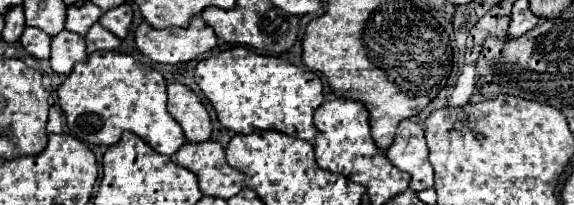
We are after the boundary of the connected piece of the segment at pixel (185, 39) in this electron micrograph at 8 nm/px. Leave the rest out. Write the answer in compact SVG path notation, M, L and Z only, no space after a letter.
M194 16L190 20L190 24L186 28L166 28L166 30L156 30L150 24L142 22L136 32L134 32L134 40L138 50L150 58L152 62L162 62L162 64L180 64L180 62L188 62L198 58L204 52L210 52L216 46L216 34L214 30L198 16Z

